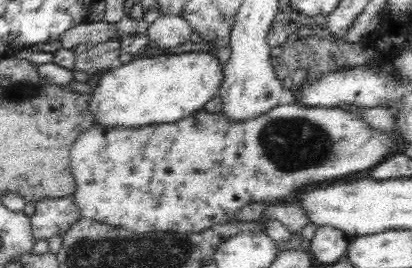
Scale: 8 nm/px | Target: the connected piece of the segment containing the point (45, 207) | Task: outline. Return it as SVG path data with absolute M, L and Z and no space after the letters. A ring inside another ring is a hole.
M68 195L63 198L44 198L43 200L35 202L30 207L32 240L34 243L40 240L47 242L52 237L60 237L63 239L65 233L81 218L80 208L75 204L73 195Z

